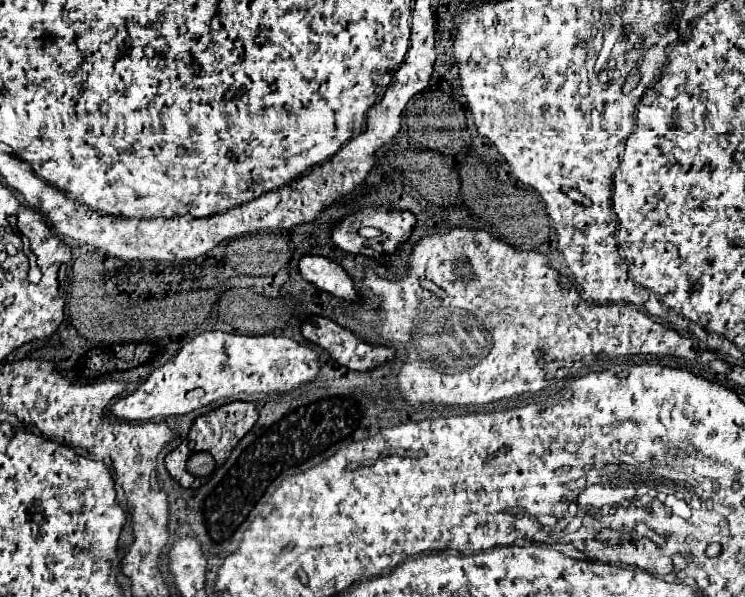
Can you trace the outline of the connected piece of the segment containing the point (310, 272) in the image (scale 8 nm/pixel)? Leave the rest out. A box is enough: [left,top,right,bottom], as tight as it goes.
[298,254,358,302]

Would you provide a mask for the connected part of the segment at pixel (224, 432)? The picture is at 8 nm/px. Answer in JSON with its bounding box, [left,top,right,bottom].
[164,400,258,488]

